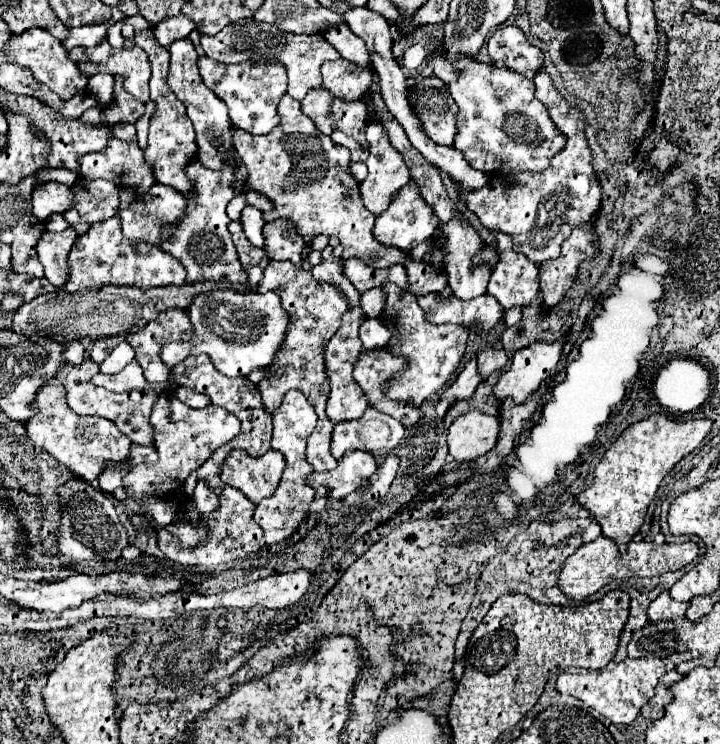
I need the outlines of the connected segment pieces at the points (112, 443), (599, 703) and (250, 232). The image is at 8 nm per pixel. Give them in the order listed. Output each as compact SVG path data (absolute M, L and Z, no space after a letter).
M49 382L39 390L35 398L35 416L25 424L27 436L35 446L41 446L51 456L55 456L65 468L73 470L85 482L93 482L105 468L107 462L121 462L129 456L131 440L119 432L115 424L107 418L77 416L65 400L65 390L57 382Z
M625 658L623 662L615 664L613 668L605 670L589 670L583 674L559 674L555 690L561 694L569 694L585 702L589 708L597 710L601 716L609 718L613 724L631 724L641 706L653 698L653 688L657 686L659 678L667 672L667 662L661 658Z
M245 206L243 212L241 212L241 224L243 224L243 230L245 230L245 236L251 240L251 244L255 246L263 246L263 212L257 210L255 206Z

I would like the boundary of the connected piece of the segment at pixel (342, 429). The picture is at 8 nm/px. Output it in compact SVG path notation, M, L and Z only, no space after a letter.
M367 408L359 420L339 422L333 432L331 452L339 460L347 450L363 450L373 456L389 456L405 434L403 424L387 414Z

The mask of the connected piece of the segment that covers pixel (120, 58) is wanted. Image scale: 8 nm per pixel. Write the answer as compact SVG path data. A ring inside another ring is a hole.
M105 40L95 48L87 48L89 62L79 64L79 70L85 76L93 76L99 72L121 74L125 78L125 90L141 102L149 100L149 78L151 78L151 64L147 54L139 46L131 46L129 52L117 52Z

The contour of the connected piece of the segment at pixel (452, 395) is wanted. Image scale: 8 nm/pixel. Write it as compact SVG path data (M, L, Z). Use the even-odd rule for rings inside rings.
M471 358L465 368L461 370L461 374L457 376L457 380L443 392L441 400L449 400L449 402L457 402L463 398L471 398L475 388L483 382L481 374L477 372L477 358Z

